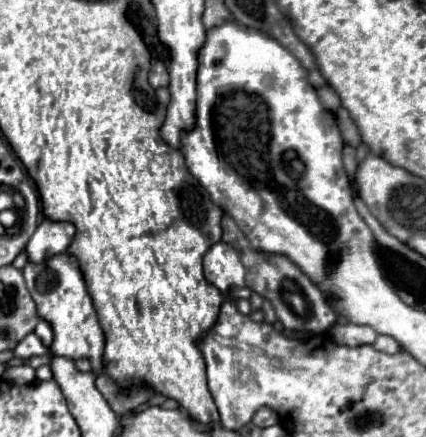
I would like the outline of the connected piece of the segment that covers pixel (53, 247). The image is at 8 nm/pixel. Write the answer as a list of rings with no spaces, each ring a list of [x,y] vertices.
[[[43,219],[43,223],[37,227],[37,231],[31,235],[25,247],[27,261],[43,263],[43,259],[49,259],[51,255],[65,253],[73,235],[75,235],[75,227],[71,223],[55,223]]]

